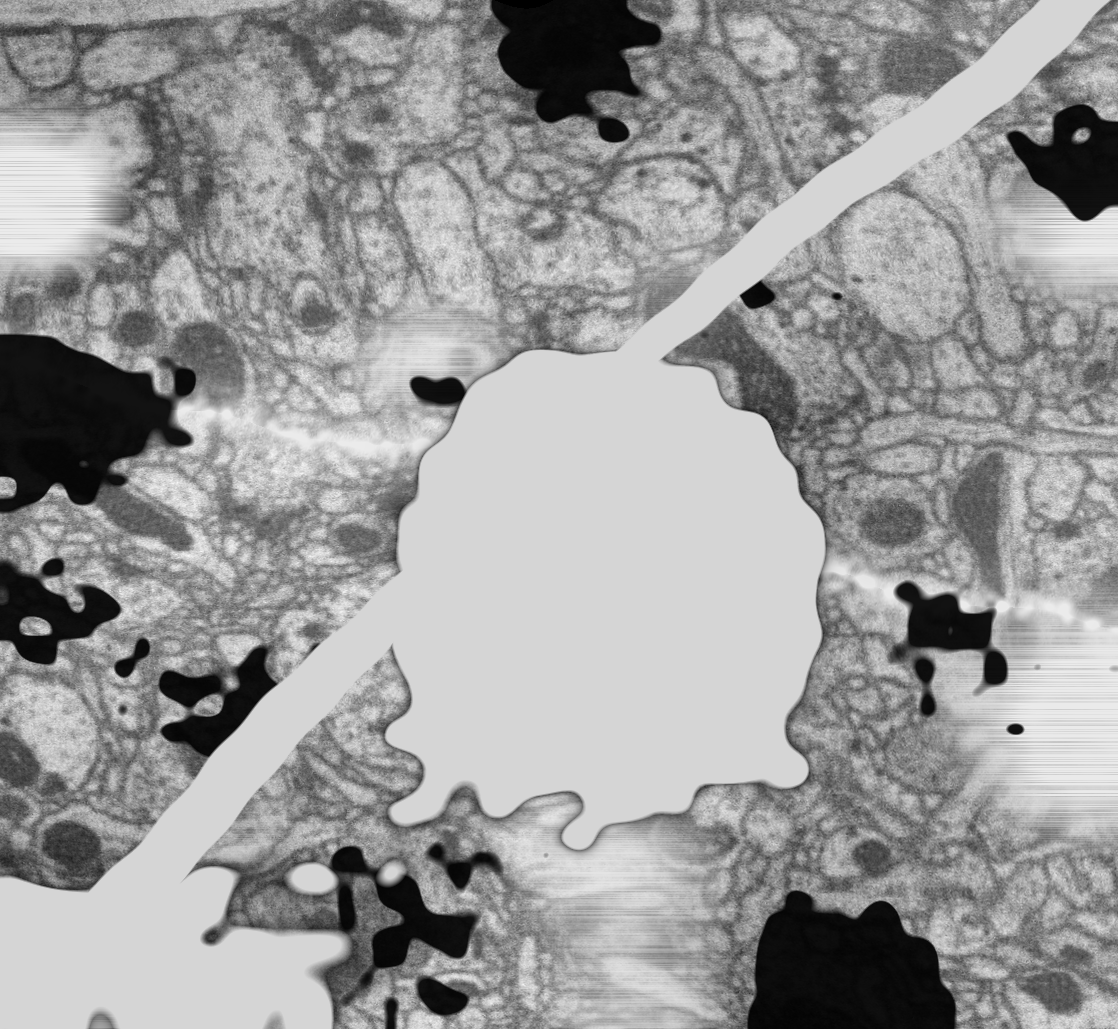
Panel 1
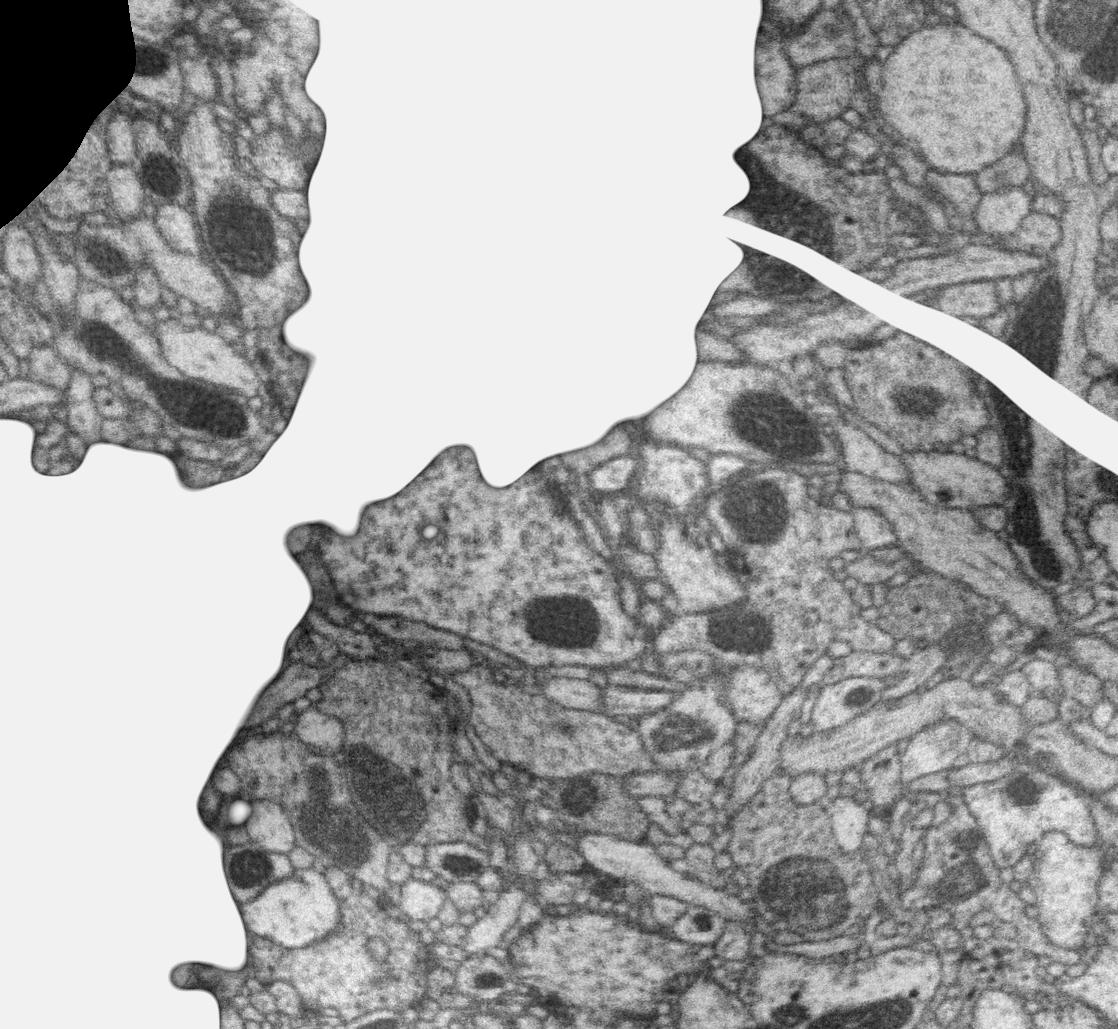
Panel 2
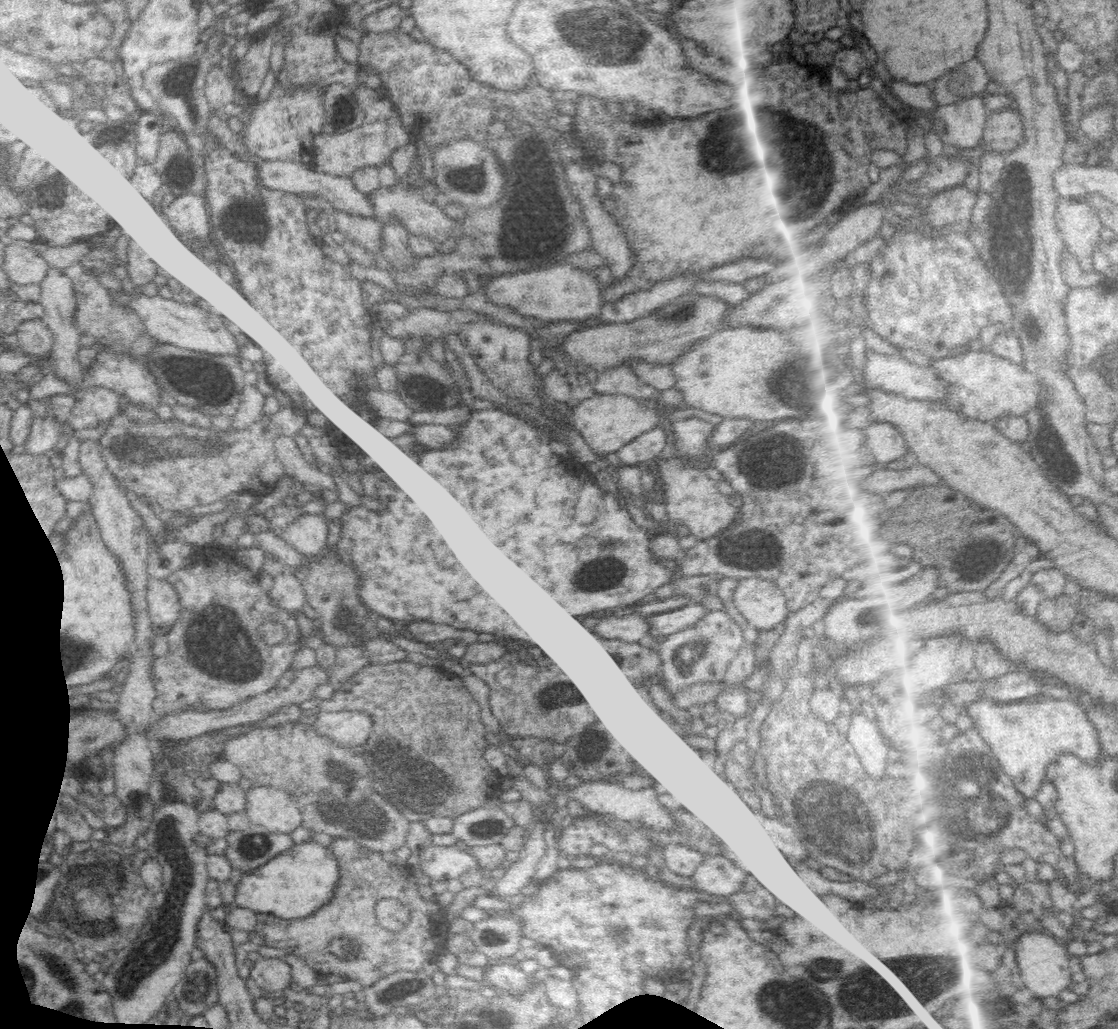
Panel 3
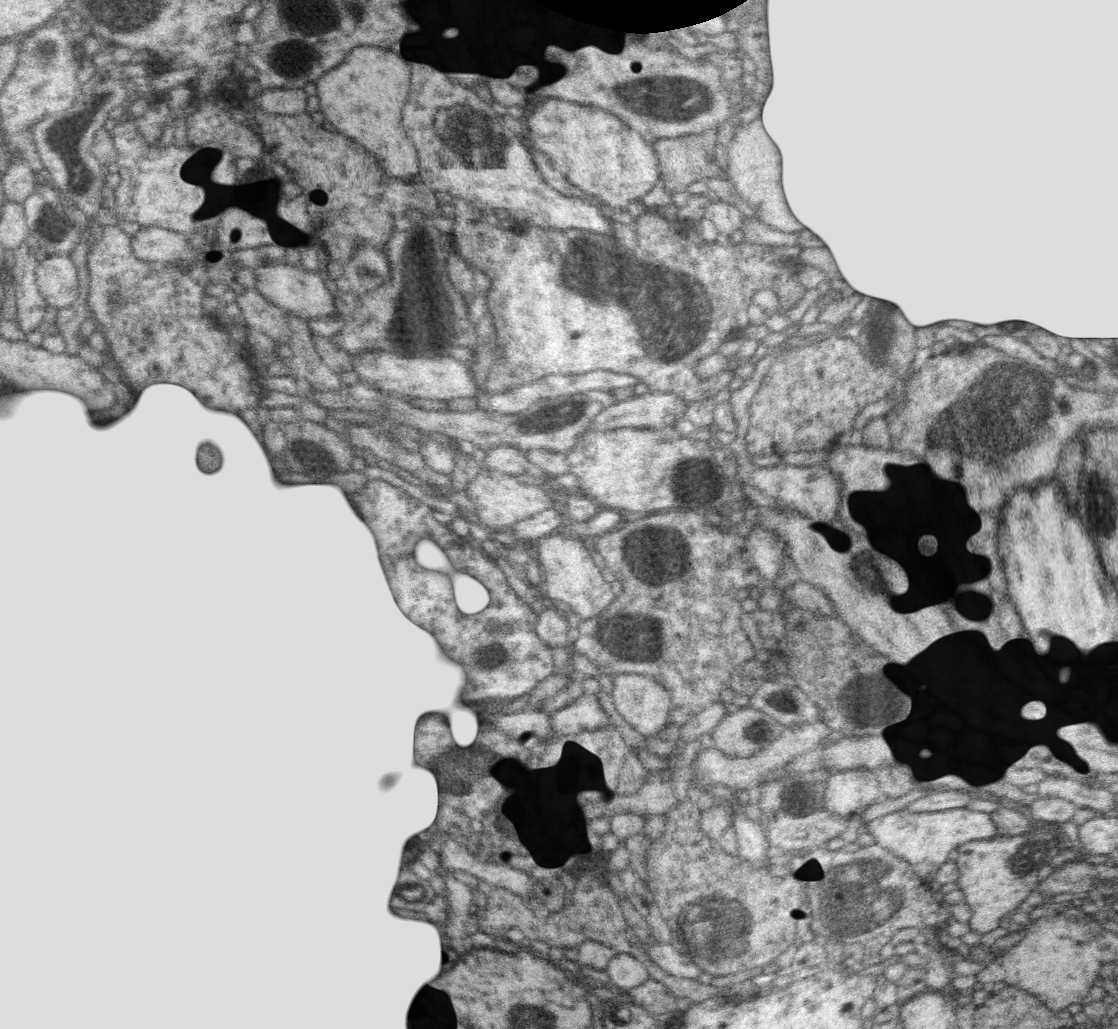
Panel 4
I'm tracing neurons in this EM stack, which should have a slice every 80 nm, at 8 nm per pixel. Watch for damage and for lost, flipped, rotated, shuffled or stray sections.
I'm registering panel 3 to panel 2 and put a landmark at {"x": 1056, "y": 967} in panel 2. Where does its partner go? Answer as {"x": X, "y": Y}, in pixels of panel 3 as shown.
{"x": 1097, "y": 912}

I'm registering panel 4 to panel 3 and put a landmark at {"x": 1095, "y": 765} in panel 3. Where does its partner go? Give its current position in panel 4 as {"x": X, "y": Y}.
{"x": 1001, "y": 851}

